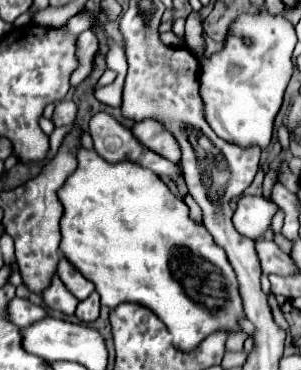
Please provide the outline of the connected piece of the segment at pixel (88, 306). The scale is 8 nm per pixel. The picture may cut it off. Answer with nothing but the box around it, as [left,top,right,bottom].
[75,292,99,322]

